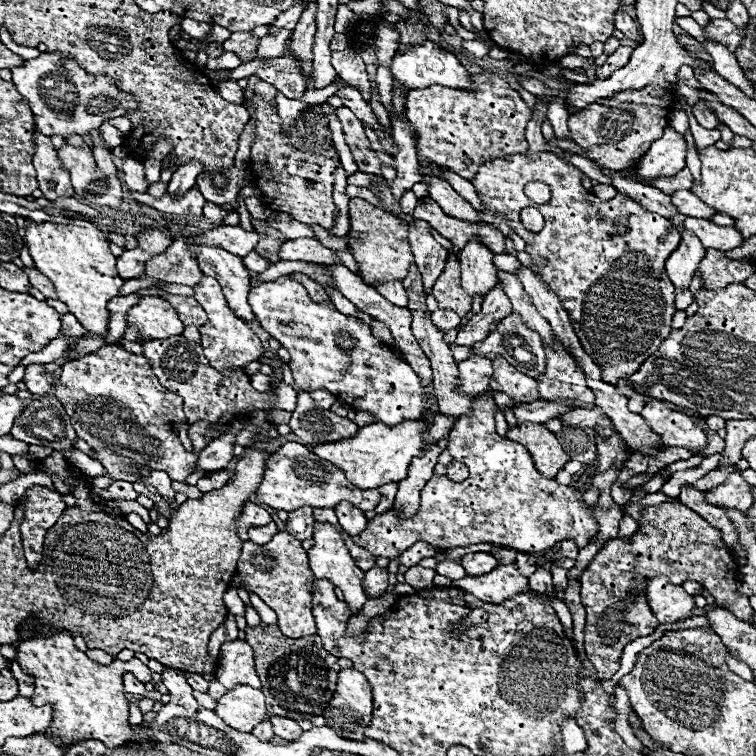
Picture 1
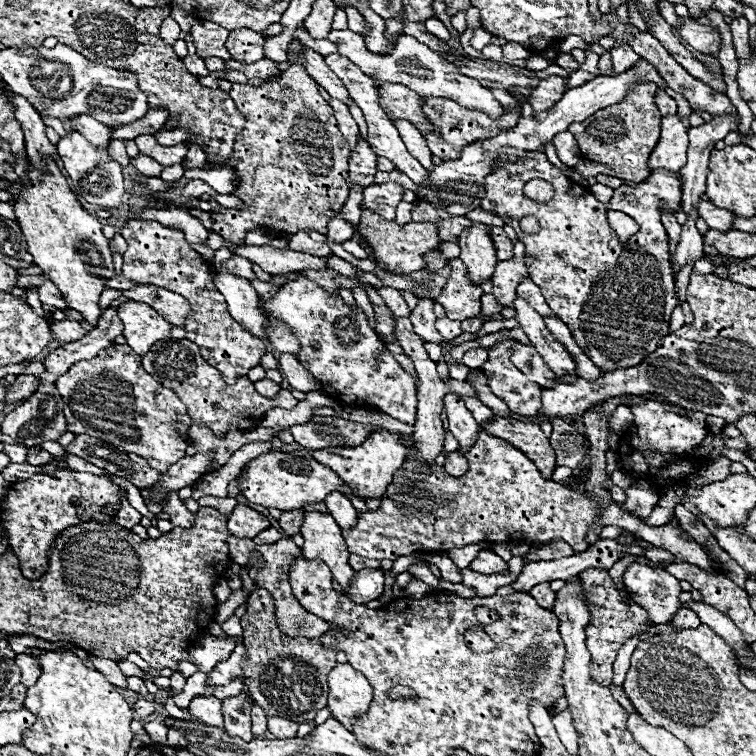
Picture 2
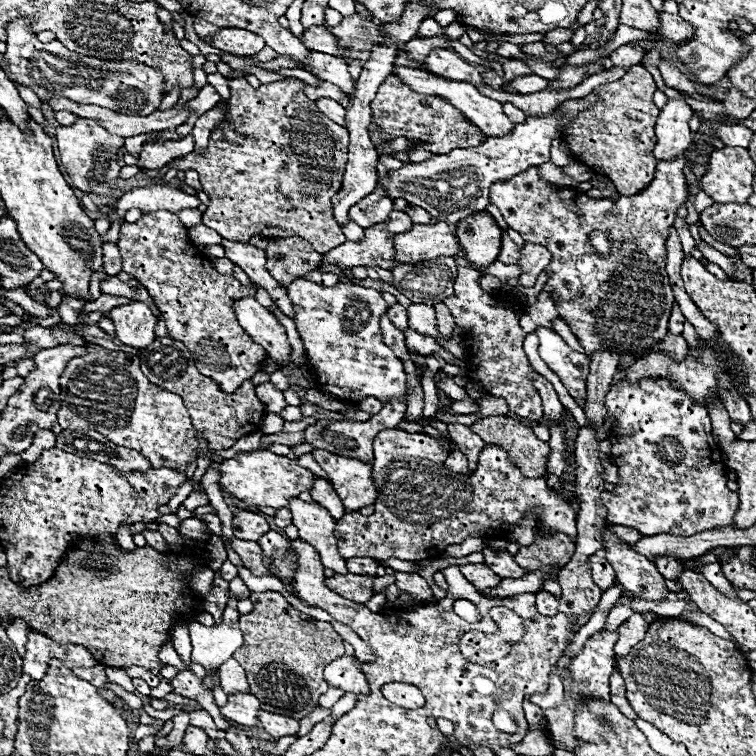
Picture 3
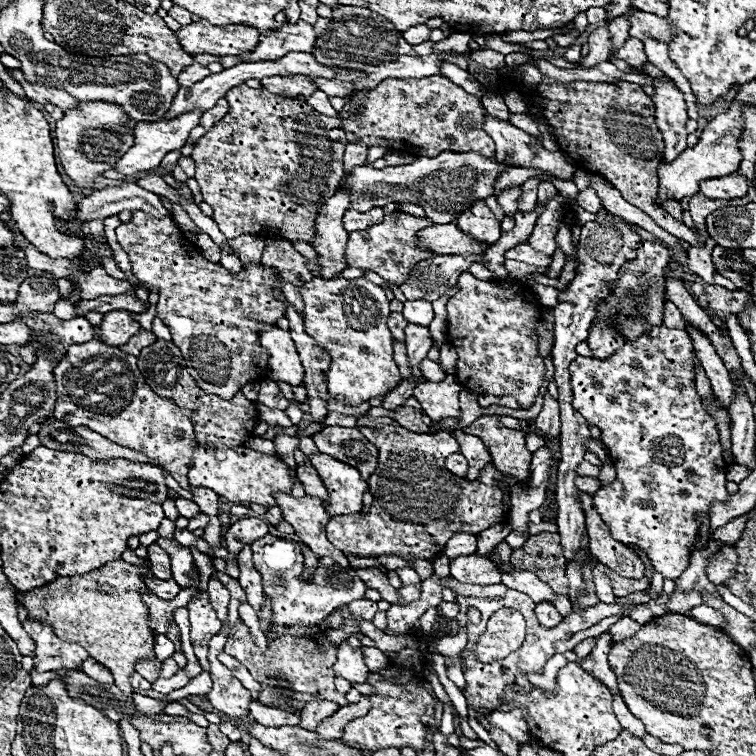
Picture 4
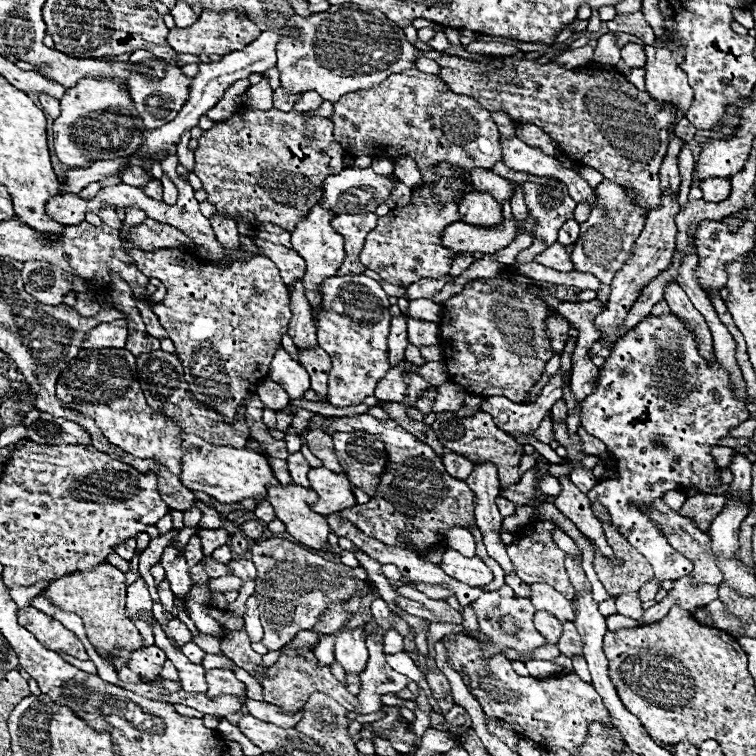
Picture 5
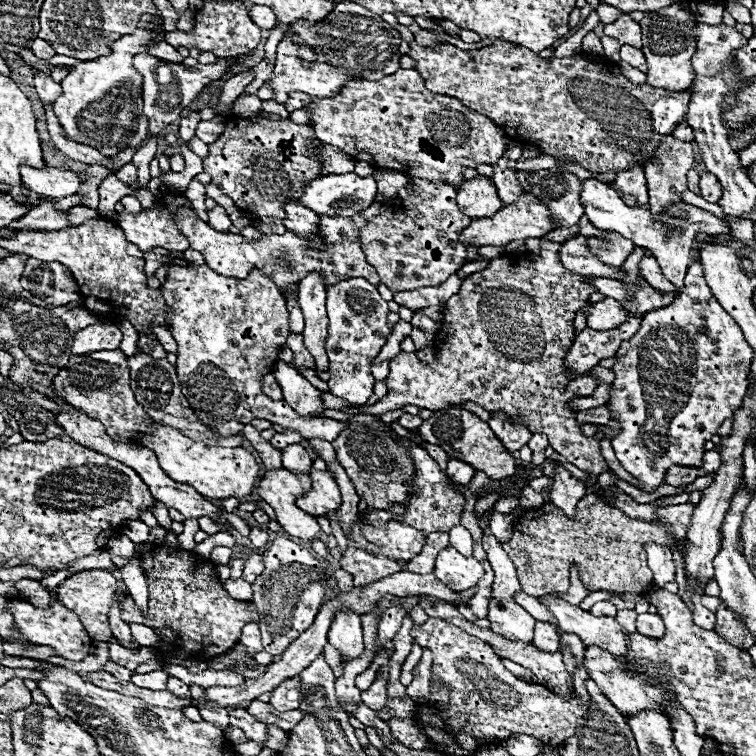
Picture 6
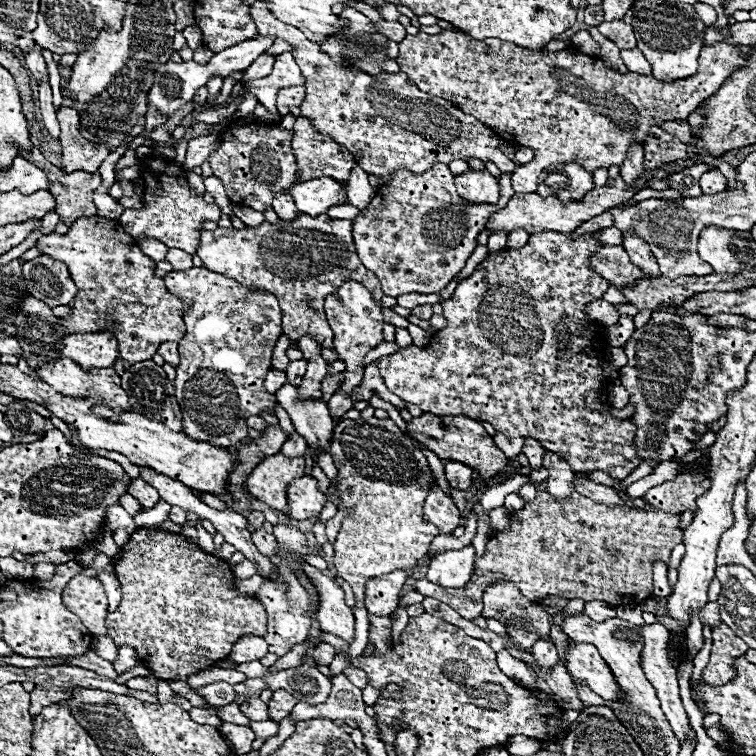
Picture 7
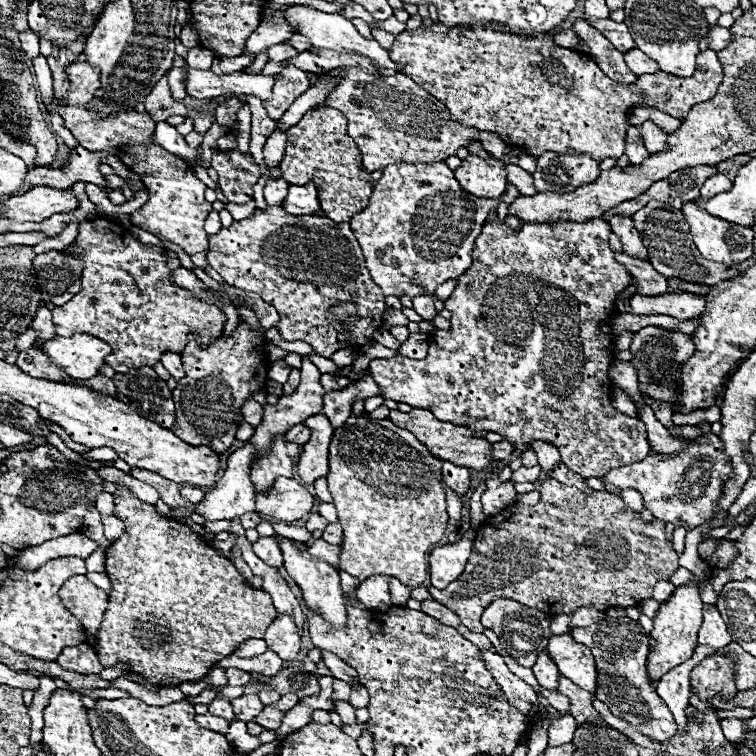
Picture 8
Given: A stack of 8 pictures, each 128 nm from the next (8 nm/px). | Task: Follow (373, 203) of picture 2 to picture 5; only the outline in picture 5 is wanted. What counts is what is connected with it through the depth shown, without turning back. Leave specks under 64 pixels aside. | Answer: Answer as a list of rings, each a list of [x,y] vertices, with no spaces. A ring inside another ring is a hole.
[[[374,212],[360,214],[360,216],[352,216],[352,214],[334,216],[332,228],[338,234],[342,234],[342,238],[344,238],[344,252],[346,252],[346,258],[342,260],[342,266],[338,268],[336,276],[362,274],[366,270],[366,266],[360,262],[360,250],[362,250],[362,242],[366,240],[366,234],[370,230],[374,230],[376,220],[378,218],[376,218]]]

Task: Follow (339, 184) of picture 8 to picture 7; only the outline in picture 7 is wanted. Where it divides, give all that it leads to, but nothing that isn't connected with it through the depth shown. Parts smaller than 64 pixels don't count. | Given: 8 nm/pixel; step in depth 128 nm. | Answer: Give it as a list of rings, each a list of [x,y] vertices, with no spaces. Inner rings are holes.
[[[304,116],[296,118],[294,124],[294,138],[292,138],[292,154],[296,156],[296,164],[298,164],[298,182],[306,182],[310,178],[322,178],[322,176],[330,176],[336,182],[348,182],[350,178],[350,170],[356,166],[354,156],[336,140],[332,140],[330,136],[320,134],[312,122]]]

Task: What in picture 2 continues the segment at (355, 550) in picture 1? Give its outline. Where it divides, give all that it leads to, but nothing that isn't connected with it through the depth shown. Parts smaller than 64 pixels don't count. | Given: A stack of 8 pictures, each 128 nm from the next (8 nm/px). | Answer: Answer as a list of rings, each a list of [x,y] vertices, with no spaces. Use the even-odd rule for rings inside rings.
[[[350,554],[350,566],[358,572],[362,568],[380,568],[380,560],[370,560],[370,558],[362,558],[356,554]]]

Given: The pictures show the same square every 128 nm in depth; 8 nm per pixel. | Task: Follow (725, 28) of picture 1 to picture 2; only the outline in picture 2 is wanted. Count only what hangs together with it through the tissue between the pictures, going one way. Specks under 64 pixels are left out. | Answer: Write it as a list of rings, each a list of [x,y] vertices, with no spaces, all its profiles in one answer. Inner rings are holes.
[[[680,18],[680,26],[674,26],[676,34],[686,40],[694,50],[704,52],[704,54],[718,54],[720,48],[720,34],[710,28],[710,26],[702,26],[692,18]]]

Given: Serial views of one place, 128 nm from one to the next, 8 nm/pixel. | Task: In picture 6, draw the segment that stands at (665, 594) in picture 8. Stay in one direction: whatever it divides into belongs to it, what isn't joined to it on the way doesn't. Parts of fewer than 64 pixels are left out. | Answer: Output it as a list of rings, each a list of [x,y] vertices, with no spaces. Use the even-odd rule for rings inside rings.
[[[646,546],[646,554],[648,554],[648,566],[654,574],[654,582],[664,588],[664,584],[674,582],[676,570],[674,570],[674,562],[672,562],[672,550],[666,550],[662,546]]]

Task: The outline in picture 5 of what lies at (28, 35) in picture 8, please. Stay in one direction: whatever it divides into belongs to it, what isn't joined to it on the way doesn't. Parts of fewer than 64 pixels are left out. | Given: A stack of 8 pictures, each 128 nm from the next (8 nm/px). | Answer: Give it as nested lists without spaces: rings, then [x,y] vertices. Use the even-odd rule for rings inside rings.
[[[38,94],[38,98],[40,98],[40,104],[42,104],[44,112],[50,118],[58,118],[58,114],[60,114],[60,100],[56,100],[56,98],[48,96],[48,94]]]

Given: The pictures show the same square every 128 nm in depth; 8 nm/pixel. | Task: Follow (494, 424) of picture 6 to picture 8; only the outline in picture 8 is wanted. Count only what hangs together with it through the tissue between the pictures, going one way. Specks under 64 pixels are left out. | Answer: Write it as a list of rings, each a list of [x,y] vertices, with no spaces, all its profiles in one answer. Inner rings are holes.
[[[502,440],[498,444],[492,444],[492,460],[504,460],[512,454],[512,444]]]

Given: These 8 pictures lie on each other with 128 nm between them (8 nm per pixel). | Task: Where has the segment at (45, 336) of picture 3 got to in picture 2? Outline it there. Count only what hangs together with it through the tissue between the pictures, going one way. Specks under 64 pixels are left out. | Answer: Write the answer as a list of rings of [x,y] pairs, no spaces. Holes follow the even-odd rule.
[[[62,320],[62,322],[52,322],[52,326],[50,326],[50,330],[52,330],[52,336],[54,336],[54,340],[52,342],[56,342],[56,344],[68,344],[68,342],[74,342],[74,340],[80,340],[80,338],[84,338],[88,332],[80,326],[80,322],[76,322],[76,320]]]

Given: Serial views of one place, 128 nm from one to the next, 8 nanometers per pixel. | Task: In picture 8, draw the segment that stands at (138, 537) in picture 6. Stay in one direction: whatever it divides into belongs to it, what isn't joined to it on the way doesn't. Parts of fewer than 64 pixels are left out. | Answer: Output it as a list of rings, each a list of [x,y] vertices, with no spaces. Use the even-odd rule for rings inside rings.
[[[102,492],[102,494],[98,494],[98,498],[96,498],[96,506],[98,506],[100,514],[112,516],[112,510],[114,510],[114,502],[112,502],[112,494],[108,494],[108,492]]]

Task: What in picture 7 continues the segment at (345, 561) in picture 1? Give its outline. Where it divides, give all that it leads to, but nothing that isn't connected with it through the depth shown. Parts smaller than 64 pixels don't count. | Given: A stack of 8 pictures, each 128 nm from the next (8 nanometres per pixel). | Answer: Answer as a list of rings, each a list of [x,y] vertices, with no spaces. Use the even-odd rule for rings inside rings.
[[[274,454],[264,458],[246,480],[248,492],[268,506],[286,512],[286,486],[290,480],[304,476],[304,458]]]

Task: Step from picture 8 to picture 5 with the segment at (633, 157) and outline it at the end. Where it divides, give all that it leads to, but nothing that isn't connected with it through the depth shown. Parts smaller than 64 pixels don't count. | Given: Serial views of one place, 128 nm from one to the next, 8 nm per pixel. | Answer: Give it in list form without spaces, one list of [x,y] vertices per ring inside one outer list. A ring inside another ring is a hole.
[[[604,180],[596,188],[596,192],[598,192],[598,206],[592,208],[590,218],[584,224],[580,224],[580,238],[574,244],[572,262],[576,264],[576,270],[590,272],[590,274],[594,274],[596,278],[602,280],[602,288],[598,290],[596,300],[606,302],[608,296],[610,296],[610,282],[612,282],[614,274],[630,258],[632,246],[634,246],[634,242],[638,240],[638,236],[640,236],[640,232],[644,228],[644,222],[636,222],[636,218],[642,220],[642,218],[646,218],[648,212],[646,212],[646,208],[638,206],[626,194],[624,186],[620,186],[616,182]]]

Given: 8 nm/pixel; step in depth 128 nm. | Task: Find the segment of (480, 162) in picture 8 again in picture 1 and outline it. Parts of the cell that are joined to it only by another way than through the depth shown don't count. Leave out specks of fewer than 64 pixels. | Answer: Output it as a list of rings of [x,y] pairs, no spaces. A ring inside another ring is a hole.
[[[472,238],[458,254],[462,266],[462,288],[470,296],[486,296],[498,284],[498,270],[492,264],[494,252],[478,238]]]

